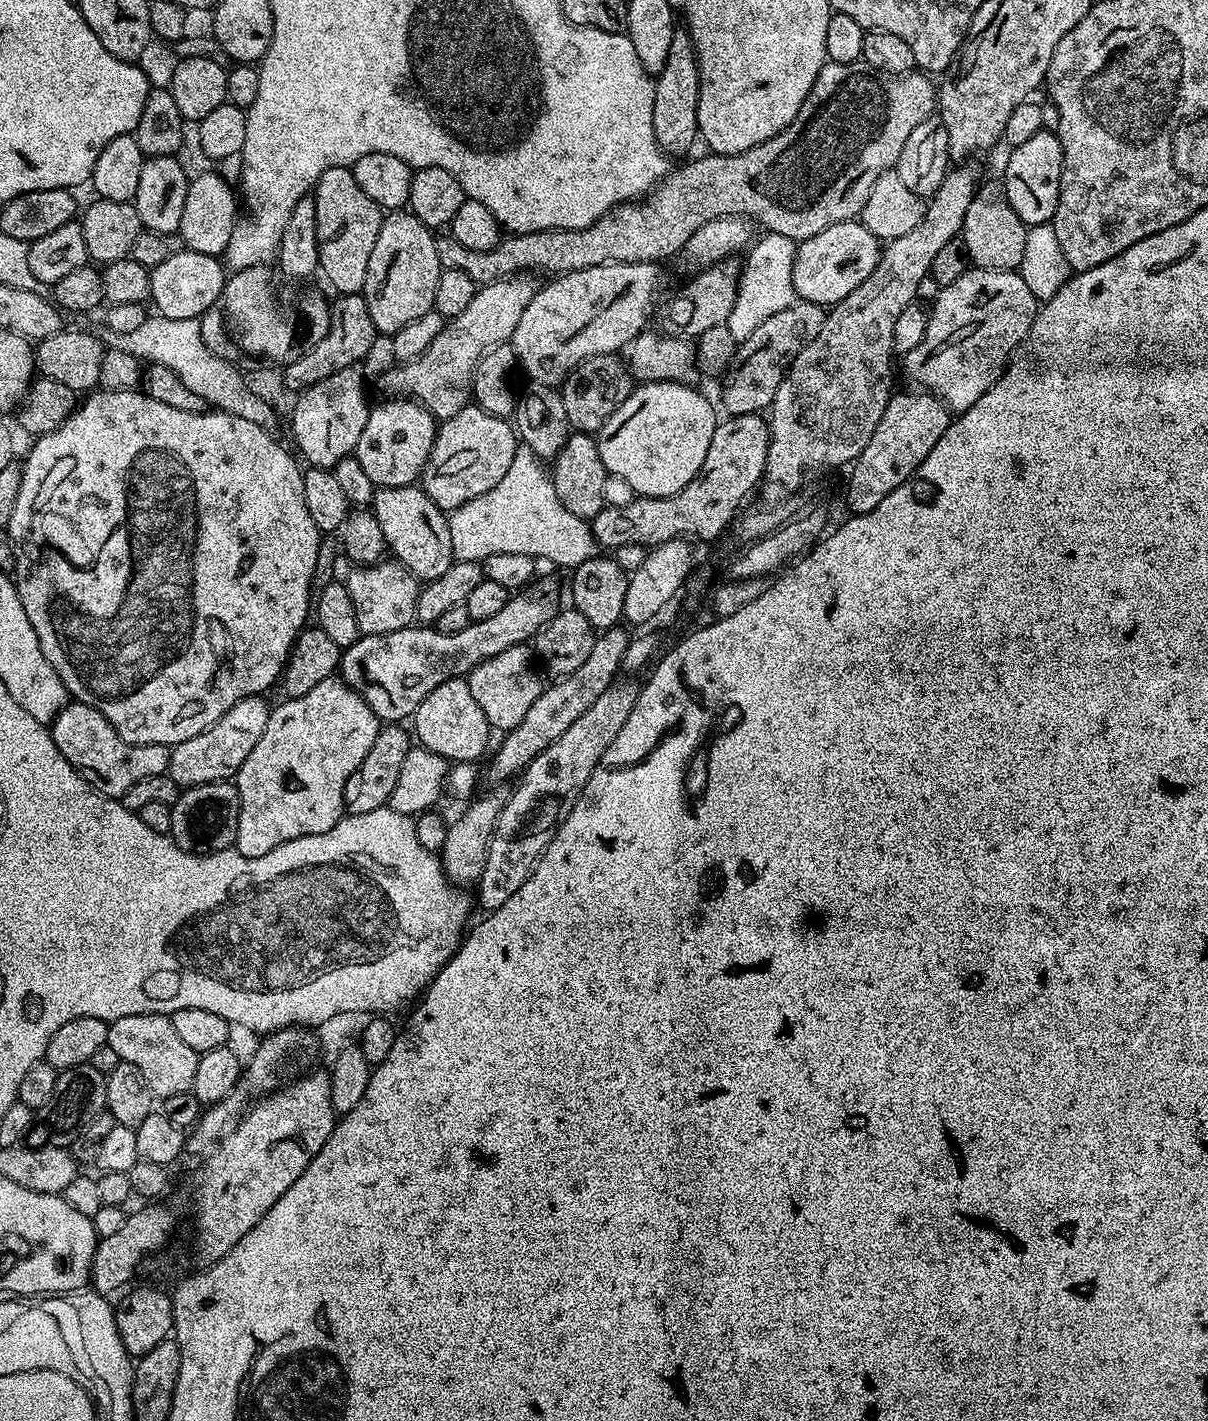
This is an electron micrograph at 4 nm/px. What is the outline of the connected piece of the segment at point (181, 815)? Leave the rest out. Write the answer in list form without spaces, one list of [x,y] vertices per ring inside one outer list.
[[[216,781],[183,789],[172,805],[169,835],[180,849],[205,855],[227,851],[236,840],[240,799],[235,783]]]

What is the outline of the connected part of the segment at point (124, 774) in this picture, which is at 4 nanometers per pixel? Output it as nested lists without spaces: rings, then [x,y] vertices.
[[[79,702],[65,704],[64,709],[52,719],[50,734],[54,738],[54,746],[58,746],[62,758],[66,758],[66,762],[70,762],[70,766],[74,766],[76,773],[91,788],[95,788],[97,792],[101,792],[103,796],[121,798],[132,786],[137,785],[138,782],[154,778],[155,775],[167,773],[170,766],[172,748],[169,745],[131,744],[130,742],[126,742],[126,738],[122,738],[122,734],[118,734],[118,730],[114,730],[112,723],[98,710],[94,710],[94,706],[86,706]]]

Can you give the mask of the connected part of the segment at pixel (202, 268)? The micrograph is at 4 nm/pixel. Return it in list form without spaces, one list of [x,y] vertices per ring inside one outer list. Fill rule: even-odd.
[[[187,250],[173,254],[150,269],[151,303],[156,303],[155,311],[170,319],[197,319],[204,311],[219,300],[226,279],[226,268],[217,257],[198,254]]]

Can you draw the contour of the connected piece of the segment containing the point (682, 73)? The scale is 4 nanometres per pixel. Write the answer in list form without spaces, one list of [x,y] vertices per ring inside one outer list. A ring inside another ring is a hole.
[[[678,30],[670,41],[670,50],[666,57],[666,66],[654,78],[654,138],[656,145],[669,158],[687,157],[692,143],[697,143],[700,127],[698,126],[698,94],[700,93],[700,71],[696,61],[696,51],[690,34]]]

